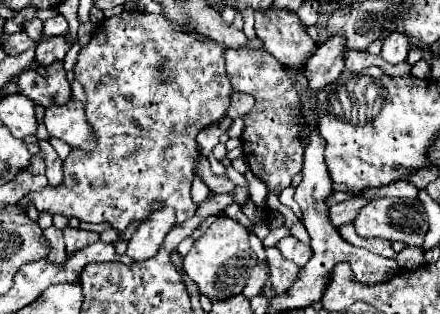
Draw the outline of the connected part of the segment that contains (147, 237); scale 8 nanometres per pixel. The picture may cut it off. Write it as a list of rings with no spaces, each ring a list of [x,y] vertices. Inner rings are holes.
[[[163,207],[159,211],[153,211],[139,225],[135,235],[129,239],[127,255],[133,261],[151,259],[159,251],[165,235],[173,229],[173,225],[175,225],[175,213],[171,211],[171,207]]]

